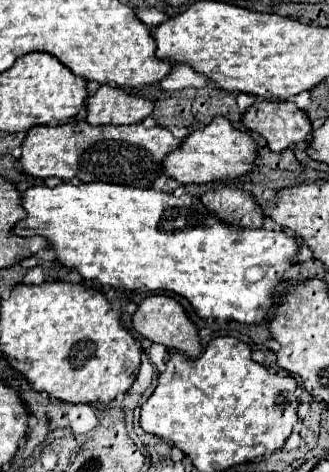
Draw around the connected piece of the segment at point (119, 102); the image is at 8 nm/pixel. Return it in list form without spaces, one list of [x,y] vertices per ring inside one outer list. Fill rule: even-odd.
[[[101,85],[95,95],[87,99],[87,123],[91,125],[133,125],[141,123],[153,111],[153,101],[147,97],[137,97],[127,93],[125,89]]]

